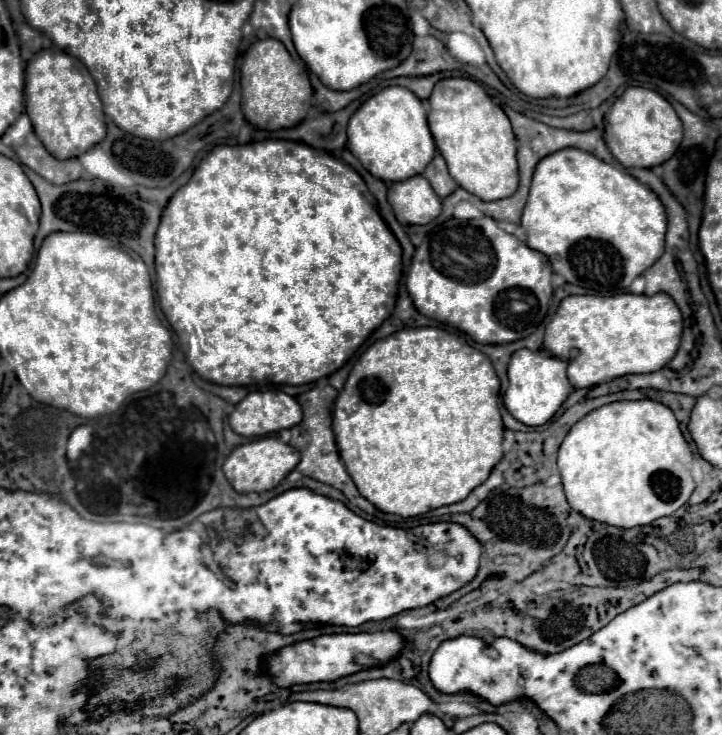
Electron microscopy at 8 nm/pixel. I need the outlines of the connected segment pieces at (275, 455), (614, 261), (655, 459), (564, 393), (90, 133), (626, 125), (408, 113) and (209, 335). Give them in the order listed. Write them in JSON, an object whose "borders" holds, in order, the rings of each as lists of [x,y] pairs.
{"borders":[[[[262,437],[252,443],[236,447],[228,455],[222,469],[224,469],[226,479],[238,493],[262,493],[262,491],[274,489],[298,465],[298,459],[300,459],[298,451],[282,443],[278,437]]],[[[568,147],[544,157],[536,165],[520,225],[526,231],[528,247],[544,253],[550,259],[554,273],[562,275],[572,285],[602,295],[616,295],[626,293],[630,283],[664,253],[666,209],[656,193],[636,181],[628,171],[602,161],[588,151]]],[[[650,399],[616,401],[594,409],[570,429],[558,451],[558,469],[570,507],[588,519],[624,529],[648,525],[680,509],[694,491],[690,465],[692,451],[682,437],[674,413]]],[[[520,349],[512,355],[508,365],[510,385],[504,393],[504,405],[514,419],[528,427],[544,425],[554,417],[566,397],[572,393],[572,385],[566,377],[566,363],[544,353],[534,353],[530,349]]],[[[58,47],[42,49],[27,63],[24,79],[25,112],[50,155],[56,159],[72,159],[106,137],[102,101],[92,75],[80,59],[74,59]]],[[[628,87],[606,113],[604,137],[614,157],[626,167],[656,167],[668,161],[682,141],[682,121],[674,107],[656,91]]],[[[406,87],[382,89],[350,117],[348,147],[382,181],[406,181],[420,175],[436,153],[422,101]]],[[[267,139],[264,140],[264,143],[248,143],[248,145],[264,145],[264,147],[258,149],[258,153],[254,153],[254,155],[244,153],[244,151],[242,151],[244,145],[220,145],[220,147],[212,149],[212,153],[200,161],[200,165],[198,165],[198,169],[194,171],[194,175],[190,177],[190,181],[188,181],[186,185],[182,185],[182,187],[172,195],[172,199],[168,201],[168,205],[166,205],[166,209],[164,209],[164,213],[162,213],[160,227],[158,227],[158,231],[156,231],[156,241],[154,241],[154,243],[156,243],[156,293],[158,293],[158,303],[160,303],[160,309],[162,309],[164,317],[166,317],[168,323],[172,325],[174,333],[178,335],[180,347],[182,347],[182,351],[184,351],[188,363],[194,367],[194,371],[200,373],[200,377],[202,377],[204,381],[218,383],[218,385],[238,385],[238,387],[246,387],[246,385],[304,385],[304,383],[314,383],[314,381],[318,381],[318,379],[322,379],[322,377],[328,377],[328,375],[332,375],[334,371],[338,371],[338,369],[356,353],[356,349],[368,339],[368,335],[370,335],[384,319],[388,319],[388,315],[392,313],[394,303],[396,303],[398,281],[400,281],[402,276],[402,249],[400,249],[400,243],[398,243],[398,239],[394,237],[394,233],[392,233],[392,231],[386,227],[386,223],[382,221],[374,198],[369,190],[366,189],[366,183],[362,181],[362,177],[360,177],[350,165],[346,165],[346,163],[340,161],[340,159],[334,159],[334,157],[328,155],[326,151],[314,149],[314,147],[310,147],[310,145],[304,147],[304,143],[302,142]]]]}

